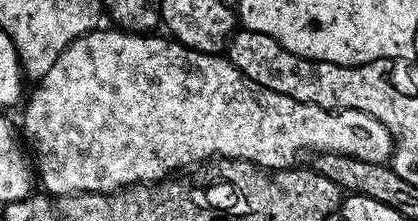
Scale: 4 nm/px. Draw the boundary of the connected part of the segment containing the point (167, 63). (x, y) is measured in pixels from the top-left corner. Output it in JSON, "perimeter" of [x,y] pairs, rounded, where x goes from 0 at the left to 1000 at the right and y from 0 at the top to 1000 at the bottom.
{"perimeter":[[[227,127],[211,154],[194,154],[194,163],[187,167],[170,208],[158,208],[144,235],[144,253],[134,271],[134,290],[124,290],[124,308],[115,308],[115,326],[103,344],[103,353],[89,357],[84,389],[91,394],[86,394],[84,407],[74,416],[74,425],[69,412],[67,439],[57,462],[62,502],[57,502],[53,516],[53,570],[48,552],[48,588],[57,611],[60,656],[67,665],[69,692],[77,701],[77,733],[86,756],[89,819],[96,828],[98,855],[103,864],[117,869],[122,882],[156,887],[160,878],[261,878],[268,860],[287,860],[294,842],[321,842],[330,824],[383,824],[392,805],[409,801],[409,792],[414,792],[419,778],[443,774],[447,760],[462,756],[467,742],[490,742],[514,715],[572,715],[586,733],[603,733],[612,751],[624,751],[627,765],[639,778],[672,778],[696,765],[696,756],[711,738],[703,729],[711,724],[713,697],[727,692],[730,679],[744,679],[744,701],[751,706],[763,697],[830,697],[844,715],[880,724],[890,742],[923,742],[935,729],[938,701],[943,692],[943,620],[933,611],[928,579],[919,579],[919,561],[909,561],[909,543],[900,543],[871,507],[861,507],[859,498],[778,498],[775,489],[766,489],[744,462],[720,462],[706,443],[679,434],[670,416],[651,416],[648,407],[636,407],[622,380],[612,380],[603,362],[593,362],[589,348],[584,348],[581,335],[574,330],[565,303],[560,303],[538,258],[524,253],[522,244],[481,244],[474,226],[447,226],[433,190],[407,163],[395,163],[397,172],[366,172],[371,158],[359,145],[344,154],[325,154],[318,145],[294,145],[282,127],[261,127],[263,136],[244,131],[246,127]]]}

